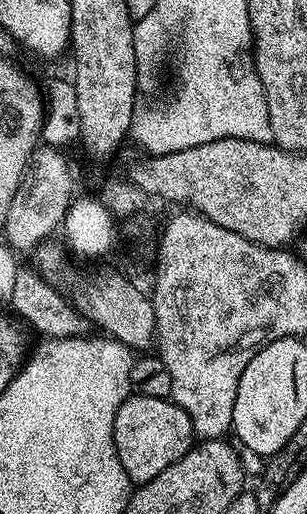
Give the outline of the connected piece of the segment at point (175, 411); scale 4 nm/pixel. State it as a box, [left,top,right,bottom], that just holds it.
[112,397,196,486]

